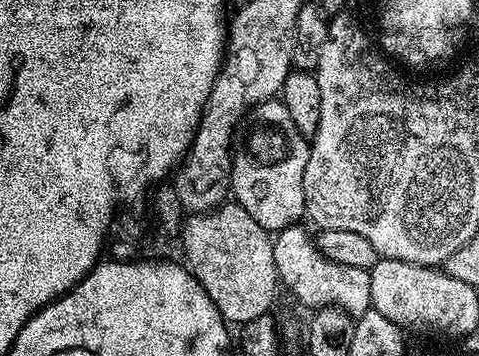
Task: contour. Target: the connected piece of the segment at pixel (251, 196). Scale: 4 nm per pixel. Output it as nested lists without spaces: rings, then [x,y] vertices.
[[[281,99],[265,101],[250,110],[244,118],[245,129],[246,134],[233,146],[229,188],[233,200],[267,231],[299,224],[306,212],[304,167],[308,167],[310,141],[296,131]]]

